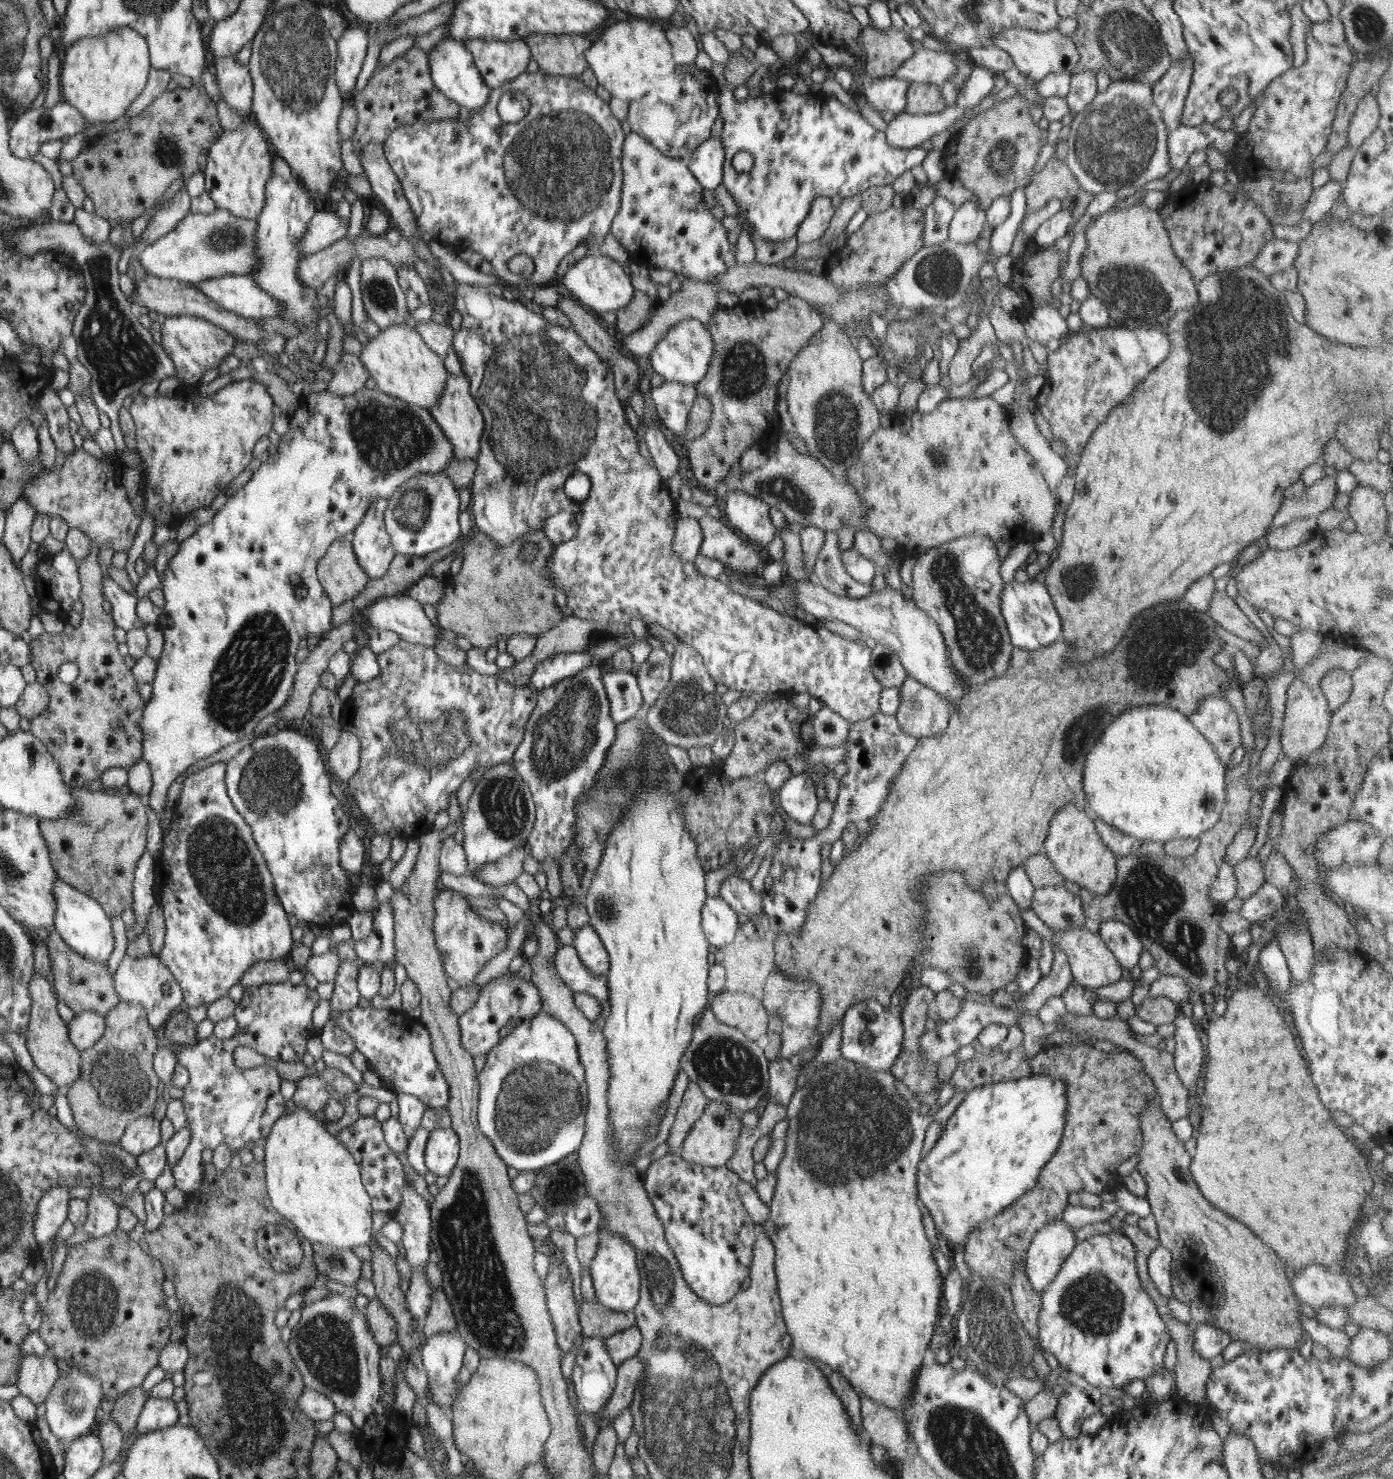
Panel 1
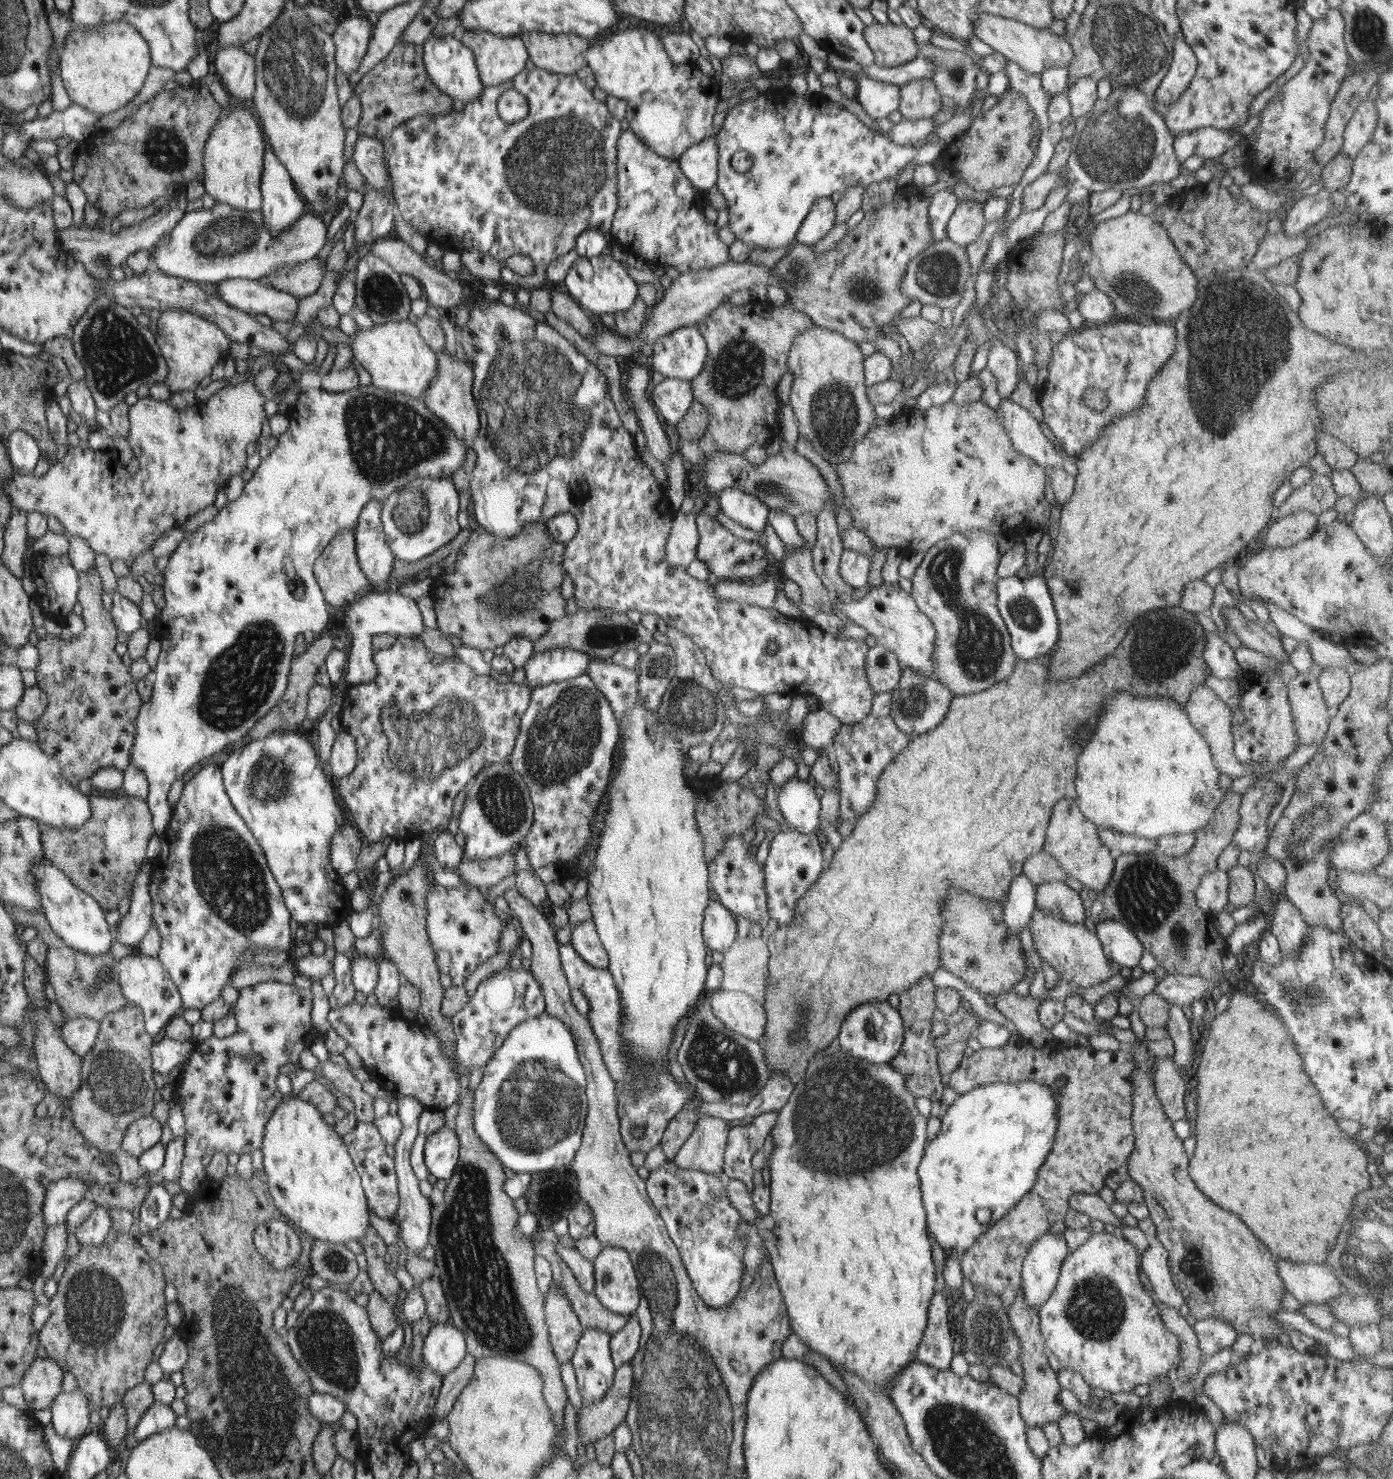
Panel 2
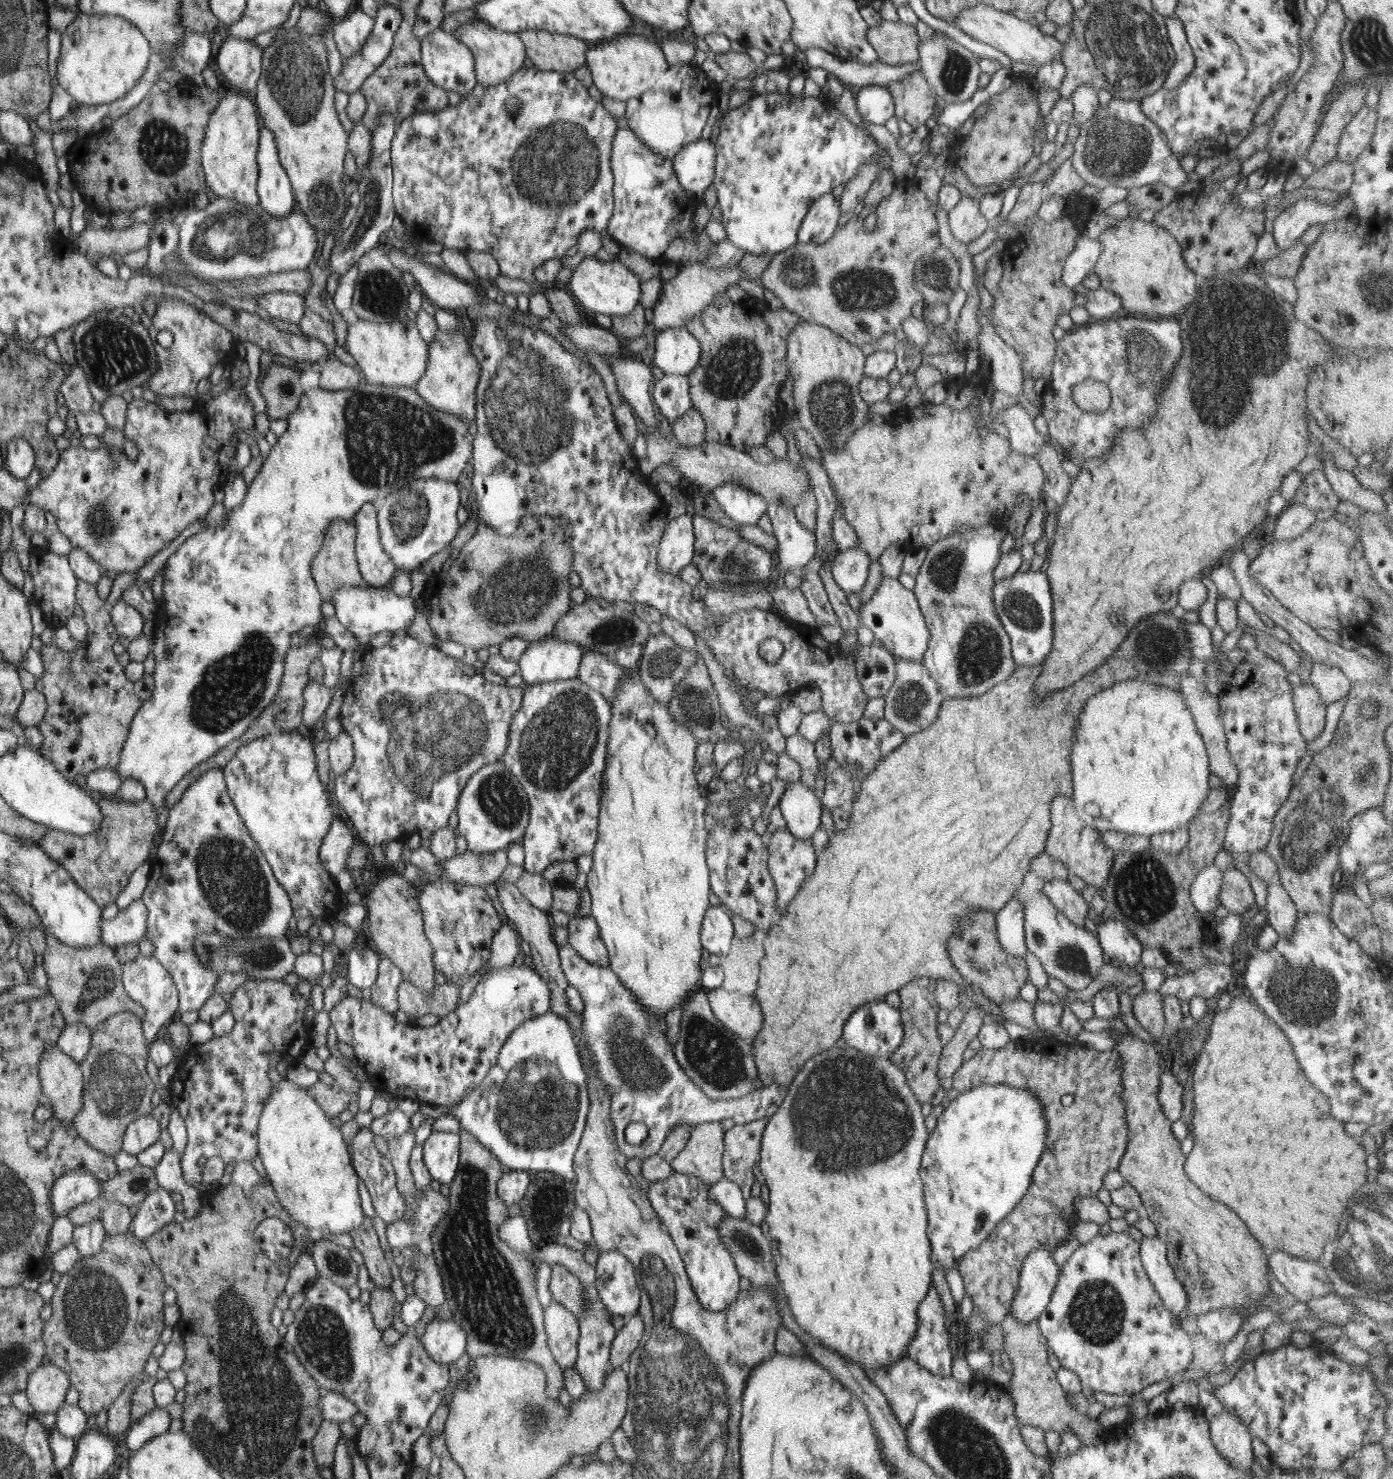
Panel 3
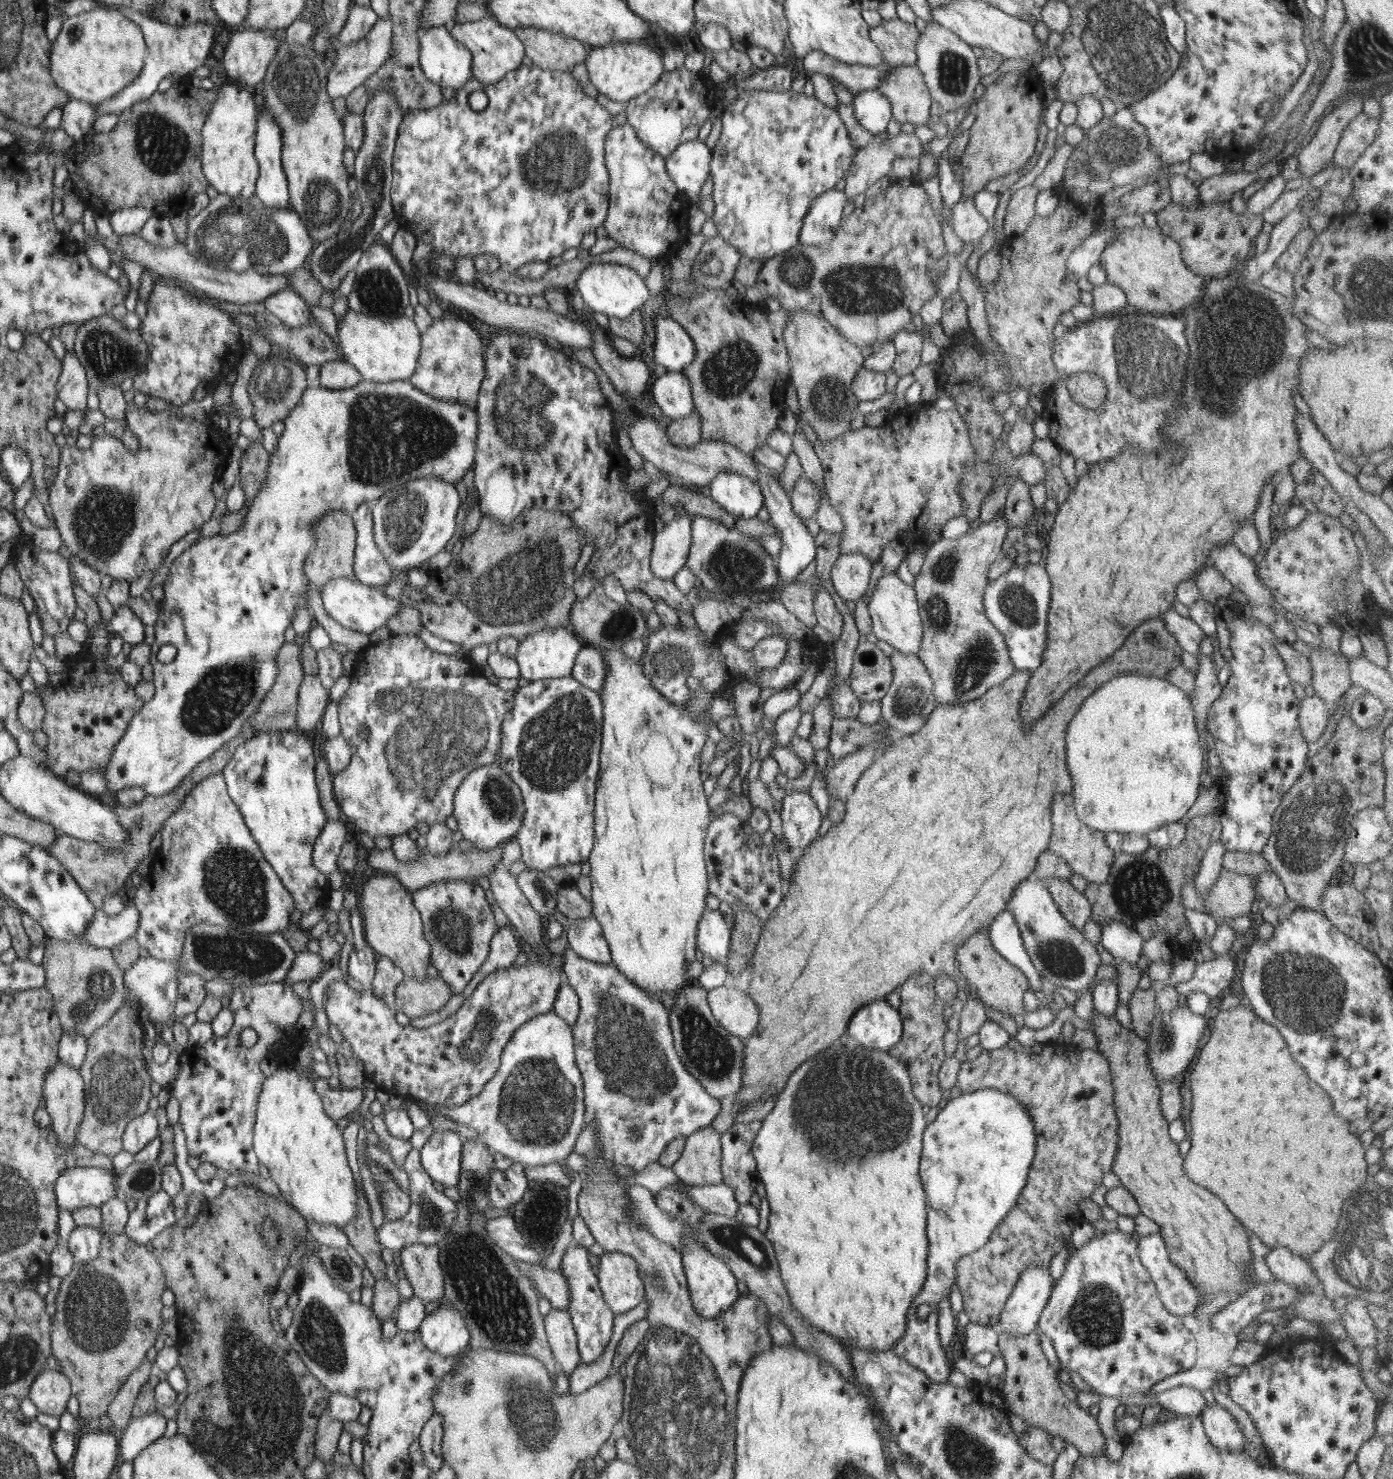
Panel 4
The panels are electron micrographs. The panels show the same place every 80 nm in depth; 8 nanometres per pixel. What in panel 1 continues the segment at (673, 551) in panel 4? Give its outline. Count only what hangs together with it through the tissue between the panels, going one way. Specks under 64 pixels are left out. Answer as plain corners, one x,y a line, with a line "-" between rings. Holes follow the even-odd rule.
678,516
675,522
673,549
683,561
693,561
700,552
703,534
699,520

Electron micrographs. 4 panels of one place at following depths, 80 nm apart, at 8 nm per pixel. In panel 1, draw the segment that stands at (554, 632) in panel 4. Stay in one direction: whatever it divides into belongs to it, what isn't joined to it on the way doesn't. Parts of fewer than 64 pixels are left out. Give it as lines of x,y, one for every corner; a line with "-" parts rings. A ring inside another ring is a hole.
583,651
554,655
538,664
530,676
530,685
539,692
558,684
565,678
575,677
595,661
590,654
584,654

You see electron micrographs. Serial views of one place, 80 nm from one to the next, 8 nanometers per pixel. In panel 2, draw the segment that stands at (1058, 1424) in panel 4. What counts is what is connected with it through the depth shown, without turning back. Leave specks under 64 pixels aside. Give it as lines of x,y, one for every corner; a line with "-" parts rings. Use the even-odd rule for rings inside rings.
1022,1288
1015,1293
1014,1302
1009,1308
1009,1319
1014,1336
1020,1338
1020,1360
1024,1367
1023,1381
1025,1388
1018,1394
1019,1411
1028,1427
1043,1428
1048,1422
1059,1422
1061,1416
1066,1412
1058,1397
1062,1386
1057,1379
1057,1373
1050,1367
1047,1359
1046,1340
1040,1330
1039,1311
1029,1307
1025,1301

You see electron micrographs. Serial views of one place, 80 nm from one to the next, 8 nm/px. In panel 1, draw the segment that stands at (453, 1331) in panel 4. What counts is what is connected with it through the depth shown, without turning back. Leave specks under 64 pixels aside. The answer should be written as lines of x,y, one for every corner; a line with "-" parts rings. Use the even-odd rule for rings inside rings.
456,1330
435,1334
426,1339
421,1348
420,1358
428,1377
427,1390
431,1392
432,1402
443,1410
452,1410
459,1397
457,1378
466,1352
467,1344

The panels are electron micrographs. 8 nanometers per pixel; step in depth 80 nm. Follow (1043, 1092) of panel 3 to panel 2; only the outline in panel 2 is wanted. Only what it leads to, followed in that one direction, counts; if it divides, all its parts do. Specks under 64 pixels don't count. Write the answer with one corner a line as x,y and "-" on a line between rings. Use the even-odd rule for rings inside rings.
1021,1036
1014,1044
998,1048
974,1051
969,1058
963,1058
951,1078
945,1084
954,1089
957,1096
967,1094
978,1086
995,1082
1015,1083
1032,1081
1044,1084
1054,1090
1056,1098
1056,1137
1051,1153
1039,1168
1035,1185
1010,1212
1006,1213
993,1226
987,1229
972,1243
972,1246
959,1256
963,1276
968,1278
974,1288
982,1287
993,1295
1000,1295
1002,1304
1010,1308
1015,1293
1021,1288
1021,1270
1023,1260
1031,1244
1044,1233
1064,1233
1067,1225
1064,1217
1069,1209
1072,1194
1084,1193
1099,1195
1105,1187
1104,1180
1109,1174
1116,1173
1120,1166
1129,1162
1134,1150
1134,1132
1132,1130
1132,1075
1136,1071
1136,1062
1128,1052
1095,1050
1090,1045
1070,1045
1059,1040
1050,1040
1040,1048
1034,1048

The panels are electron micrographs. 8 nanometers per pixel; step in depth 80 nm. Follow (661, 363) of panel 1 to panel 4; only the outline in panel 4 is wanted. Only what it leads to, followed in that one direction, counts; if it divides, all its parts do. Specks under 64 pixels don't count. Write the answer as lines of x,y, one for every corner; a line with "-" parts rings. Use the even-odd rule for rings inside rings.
657,317
654,344
655,364
662,364
670,372
680,372
692,364
696,347
689,333
671,317

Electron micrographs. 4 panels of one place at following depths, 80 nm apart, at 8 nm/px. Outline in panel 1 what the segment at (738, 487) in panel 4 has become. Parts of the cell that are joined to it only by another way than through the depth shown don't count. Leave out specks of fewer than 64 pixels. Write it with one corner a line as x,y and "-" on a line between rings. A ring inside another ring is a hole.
730,491
725,514
732,527
767,548
777,532
770,518
769,507
763,500
744,491

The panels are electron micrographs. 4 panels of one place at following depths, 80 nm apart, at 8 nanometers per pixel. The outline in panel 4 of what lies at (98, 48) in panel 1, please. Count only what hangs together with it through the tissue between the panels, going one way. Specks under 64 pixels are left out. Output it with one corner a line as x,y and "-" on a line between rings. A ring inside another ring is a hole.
96,8
63,20
60,34
52,45
51,71
56,84
67,91
70,99
97,105
116,97
116,94
126,89
139,77
149,49
147,39
139,24
125,17
118,10

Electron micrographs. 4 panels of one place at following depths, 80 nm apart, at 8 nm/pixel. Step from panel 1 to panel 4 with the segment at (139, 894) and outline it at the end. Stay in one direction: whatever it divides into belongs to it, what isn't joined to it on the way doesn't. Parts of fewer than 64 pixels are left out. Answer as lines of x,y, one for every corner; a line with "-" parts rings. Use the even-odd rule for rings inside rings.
131,903
116,916
108,916
103,910
97,909
87,932
78,942
111,949
130,938
135,938
140,919
140,911

